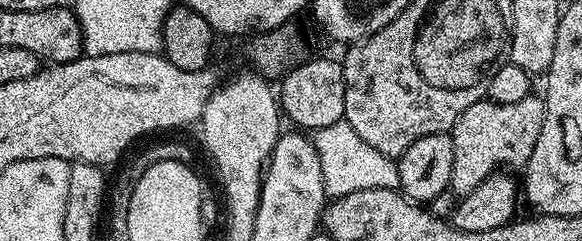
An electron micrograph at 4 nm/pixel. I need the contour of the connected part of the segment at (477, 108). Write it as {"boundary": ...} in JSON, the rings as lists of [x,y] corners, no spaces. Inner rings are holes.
{"boundary":[[[536,93],[510,105],[493,103],[487,97],[470,105],[470,109],[466,109],[466,113],[454,121],[450,132],[454,145],[454,169],[450,169],[453,196],[463,197],[474,193],[486,177],[497,174],[501,169],[523,168],[530,153],[534,153],[543,116],[544,100]]]}

